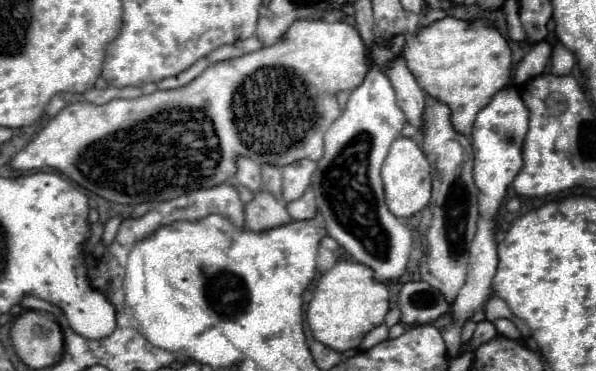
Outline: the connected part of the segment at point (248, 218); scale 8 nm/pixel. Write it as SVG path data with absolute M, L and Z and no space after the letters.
M261 190L255 198L245 206L245 228L251 232L265 232L277 226L285 226L291 222L287 208L279 202L277 196Z

